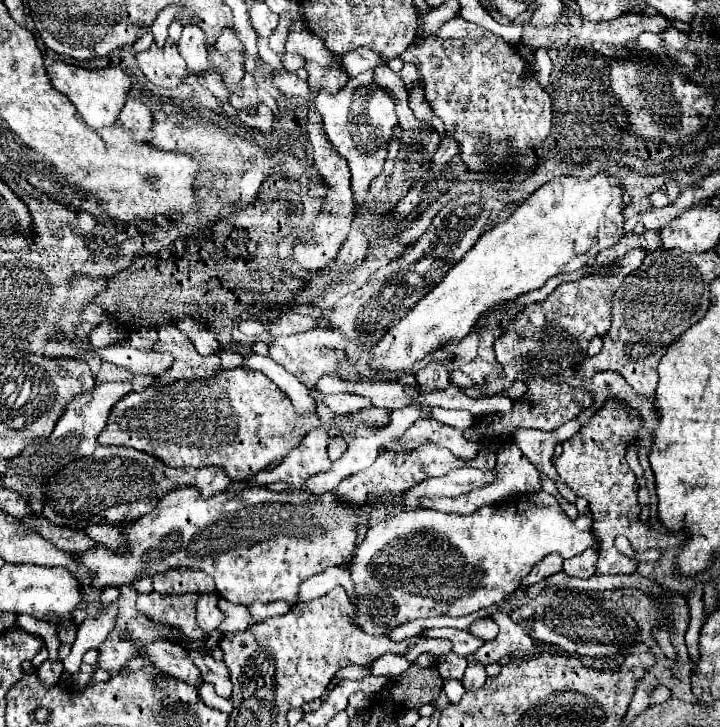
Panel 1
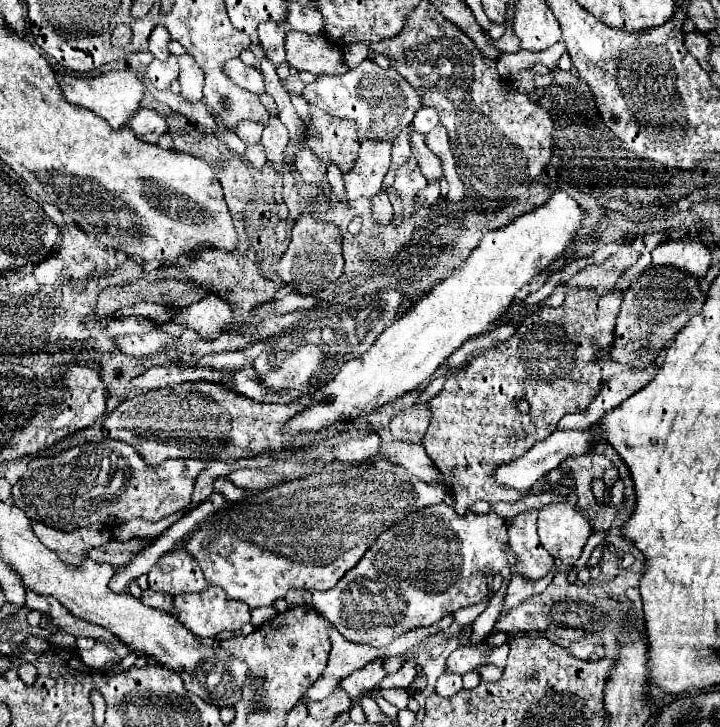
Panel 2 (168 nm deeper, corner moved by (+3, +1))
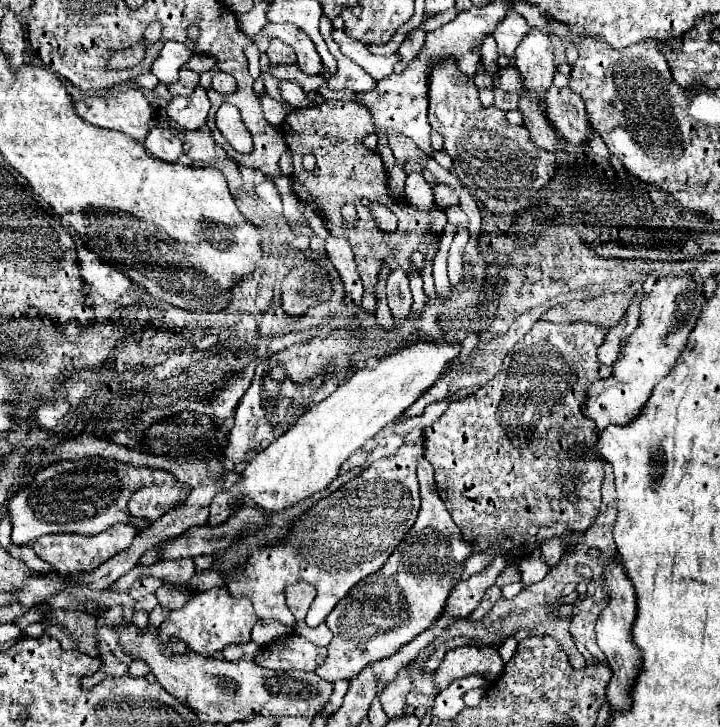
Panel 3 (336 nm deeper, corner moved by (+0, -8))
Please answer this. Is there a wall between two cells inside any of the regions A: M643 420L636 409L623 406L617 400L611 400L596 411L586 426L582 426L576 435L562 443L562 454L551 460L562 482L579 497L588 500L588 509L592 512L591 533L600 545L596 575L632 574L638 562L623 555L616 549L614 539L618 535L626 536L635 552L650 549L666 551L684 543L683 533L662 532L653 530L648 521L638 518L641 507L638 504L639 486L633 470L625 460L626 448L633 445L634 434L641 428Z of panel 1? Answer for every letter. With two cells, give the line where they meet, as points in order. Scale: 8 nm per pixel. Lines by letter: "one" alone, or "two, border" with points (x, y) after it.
A: one

